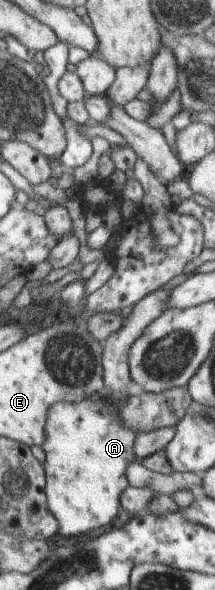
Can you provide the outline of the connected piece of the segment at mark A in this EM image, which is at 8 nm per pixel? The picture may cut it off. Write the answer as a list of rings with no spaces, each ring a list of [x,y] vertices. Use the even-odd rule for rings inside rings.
[[[98,393],[80,402],[60,402],[48,418],[48,442],[43,442],[47,462],[47,496],[49,507],[59,519],[60,536],[76,538],[108,526],[122,505],[122,494],[130,486],[127,468],[136,462],[135,440],[138,434],[123,423],[121,410]]]

